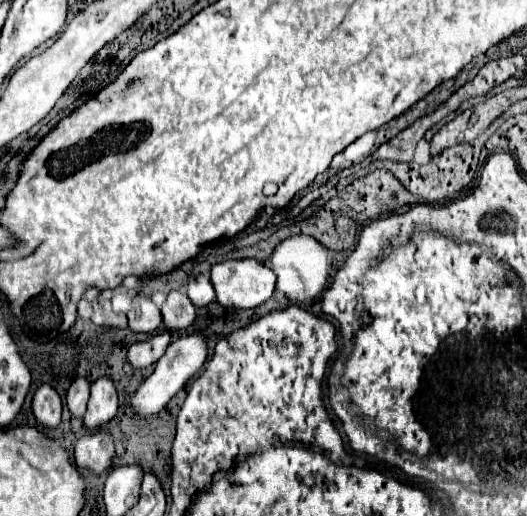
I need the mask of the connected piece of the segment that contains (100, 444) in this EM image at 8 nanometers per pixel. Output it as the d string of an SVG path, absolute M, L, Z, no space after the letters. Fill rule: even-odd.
M106 431L88 433L78 439L74 447L74 461L78 467L90 469L96 475L108 471L114 457L114 439Z

